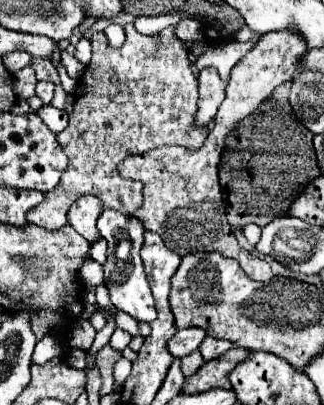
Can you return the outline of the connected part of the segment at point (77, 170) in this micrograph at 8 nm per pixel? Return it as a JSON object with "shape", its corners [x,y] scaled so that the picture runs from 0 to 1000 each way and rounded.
{"shape":[[[386,59],[386,104],[367,119],[343,119],[330,89],[318,79],[293,79],[281,89],[287,143],[262,168],[262,183],[238,198],[231,222],[231,272],[213,286],[213,311],[176,331],[176,351],[201,370],[213,405],[176,454],[170,469],[139,479],[139,494],[83,523],[83,548],[139,558],[151,568],[176,568],[207,553],[201,523],[213,509],[256,479],[281,479],[312,494],[312,509],[367,519],[380,528],[410,528],[423,509],[441,499],[441,459],[423,444],[386,444],[361,425],[361,405],[410,380],[441,380],[454,370],[491,365],[503,356],[565,360],[583,370],[608,370],[627,360],[645,321],[608,321],[596,311],[602,272],[608,272],[608,193],[596,188],[590,153],[577,148],[577,119],[559,99],[534,89],[534,64],[509,69],[497,89],[441,89],[417,74],[410,59]]]}

